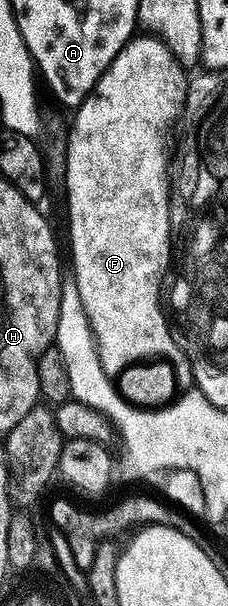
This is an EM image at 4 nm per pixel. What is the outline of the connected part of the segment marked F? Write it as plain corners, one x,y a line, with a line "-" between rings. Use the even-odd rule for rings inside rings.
137,35
130,39
126,45
119,51
119,55
115,55
115,59
107,67
107,71
99,79
99,83
95,83
95,87
91,92
85,96
85,102
82,105
77,106
75,112
72,114
73,117
73,129
68,130
67,138
68,145
66,146
66,175
63,182
63,189
65,193
69,196
69,249
73,252
73,273
71,273
72,280
77,282
79,289
79,299
83,303
83,311
87,315
89,320
89,326
93,332
93,341
97,345
97,354
99,355
99,363
101,364
101,369
106,373
109,378
113,379
118,376
121,372
124,371
129,365
136,365
138,362
148,362
150,359
164,359
173,365
173,369
177,374
177,383
181,387
189,387
194,384
192,367
191,363
187,359
185,352
181,350
175,343
175,339
171,335
169,330
169,322
167,320
167,314
164,309
161,307
161,299
163,296
163,278
170,272
171,269
171,238
169,236
169,198
171,196
171,185
169,189
169,128
177,121
177,116
184,114
187,109
187,94
188,94
188,85
189,81
187,80
187,71
185,68
177,62
175,55
164,45
159,38
152,35

